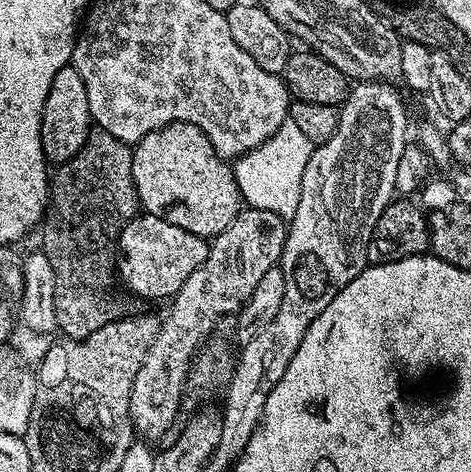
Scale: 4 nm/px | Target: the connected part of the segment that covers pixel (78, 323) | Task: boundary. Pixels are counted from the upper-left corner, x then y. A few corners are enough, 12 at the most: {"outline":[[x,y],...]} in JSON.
{"outline":[[94,129],[56,167],[39,249],[55,320],[86,338],[139,213],[133,146]]}

